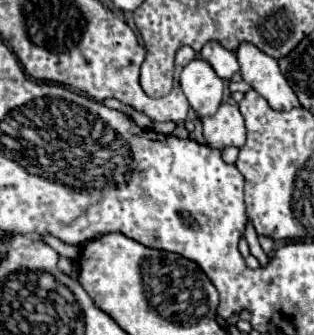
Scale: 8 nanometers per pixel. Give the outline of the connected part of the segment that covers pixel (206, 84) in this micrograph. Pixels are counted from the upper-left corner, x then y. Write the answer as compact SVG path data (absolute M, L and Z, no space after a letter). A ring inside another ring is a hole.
M200 57L184 67L180 75L180 85L190 107L200 119L212 117L212 113L216 113L222 103L222 79Z

